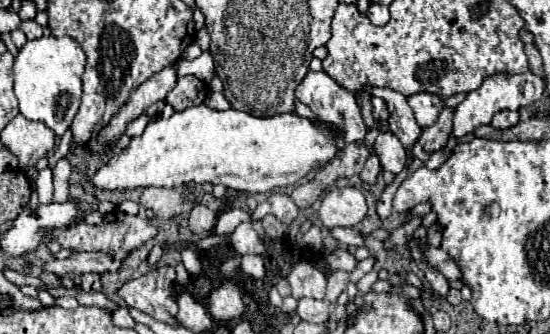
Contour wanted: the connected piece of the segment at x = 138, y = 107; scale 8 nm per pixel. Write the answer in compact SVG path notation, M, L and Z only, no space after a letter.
M175 64L163 68L159 74L153 74L147 82L143 82L133 94L129 104L125 104L109 122L109 126L105 126L99 136L95 140L91 140L87 144L87 148L91 152L107 152L107 144L115 138L119 138L125 132L125 126L135 120L149 104L163 100L167 96L169 90L173 90L177 84L177 68Z

